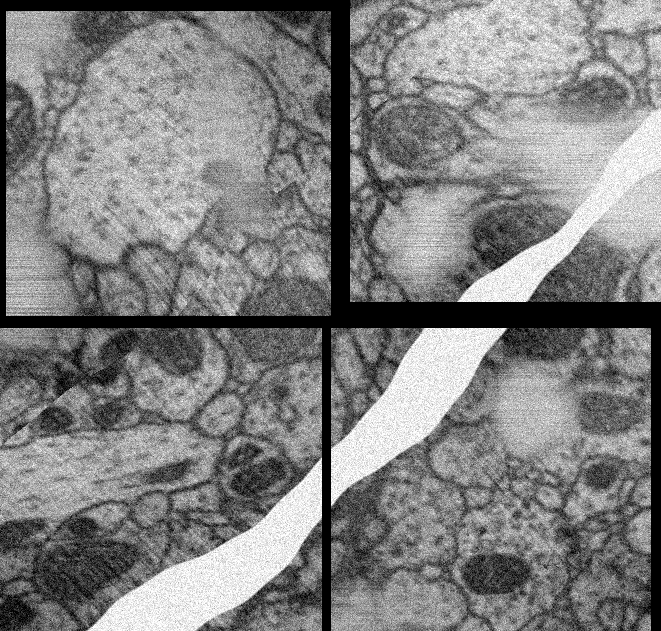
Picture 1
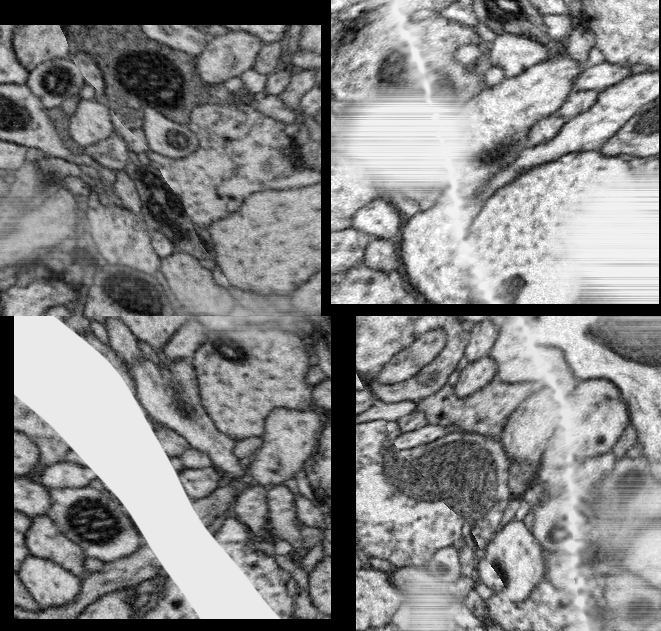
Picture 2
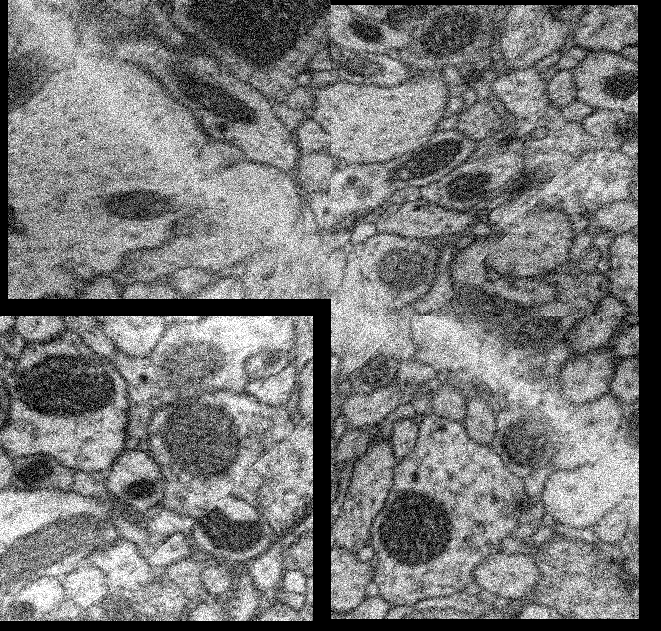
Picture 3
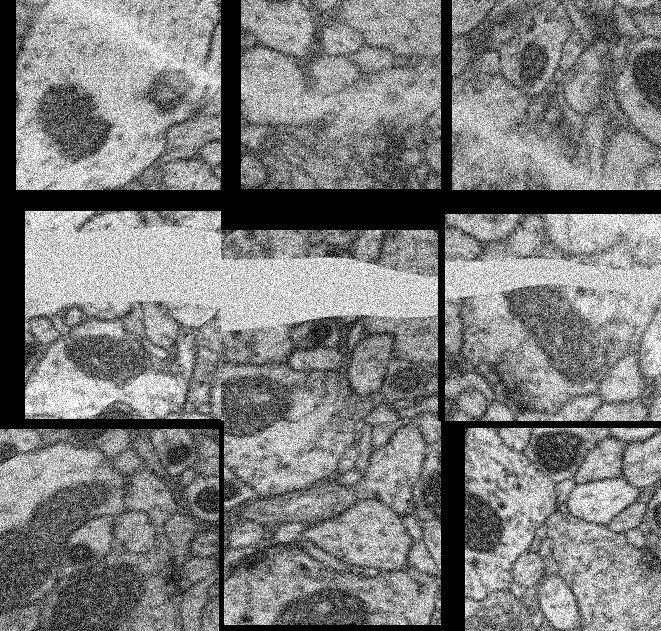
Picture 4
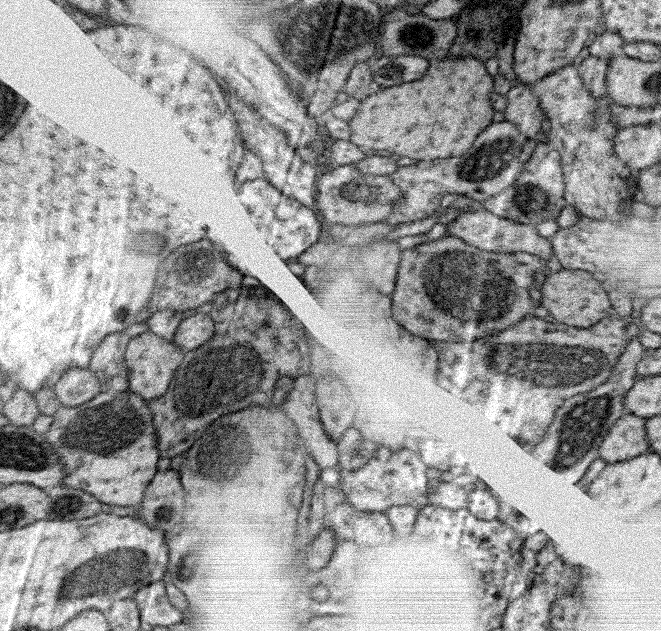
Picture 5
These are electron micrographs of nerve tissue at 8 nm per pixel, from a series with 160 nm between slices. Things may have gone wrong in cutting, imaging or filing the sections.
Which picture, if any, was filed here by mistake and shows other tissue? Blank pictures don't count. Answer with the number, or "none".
none

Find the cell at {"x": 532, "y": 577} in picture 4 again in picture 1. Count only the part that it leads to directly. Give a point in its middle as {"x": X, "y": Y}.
{"x": 586, "y": 593}

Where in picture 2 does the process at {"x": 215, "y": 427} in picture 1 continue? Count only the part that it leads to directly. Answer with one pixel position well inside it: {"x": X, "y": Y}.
{"x": 511, "y": 563}

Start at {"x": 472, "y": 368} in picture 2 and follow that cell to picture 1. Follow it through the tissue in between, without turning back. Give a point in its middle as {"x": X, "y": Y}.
{"x": 263, "y": 260}

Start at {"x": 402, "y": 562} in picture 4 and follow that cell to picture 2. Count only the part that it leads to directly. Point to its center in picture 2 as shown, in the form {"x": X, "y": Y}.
{"x": 367, "y": 597}

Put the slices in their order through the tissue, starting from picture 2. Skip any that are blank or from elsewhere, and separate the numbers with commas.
2, 4, 3, 5, 1

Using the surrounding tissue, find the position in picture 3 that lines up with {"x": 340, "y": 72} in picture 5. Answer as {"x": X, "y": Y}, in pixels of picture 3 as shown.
{"x": 311, "y": 42}

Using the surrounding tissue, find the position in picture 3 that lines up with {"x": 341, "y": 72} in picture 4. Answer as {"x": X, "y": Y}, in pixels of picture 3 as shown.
{"x": 314, "y": 175}

